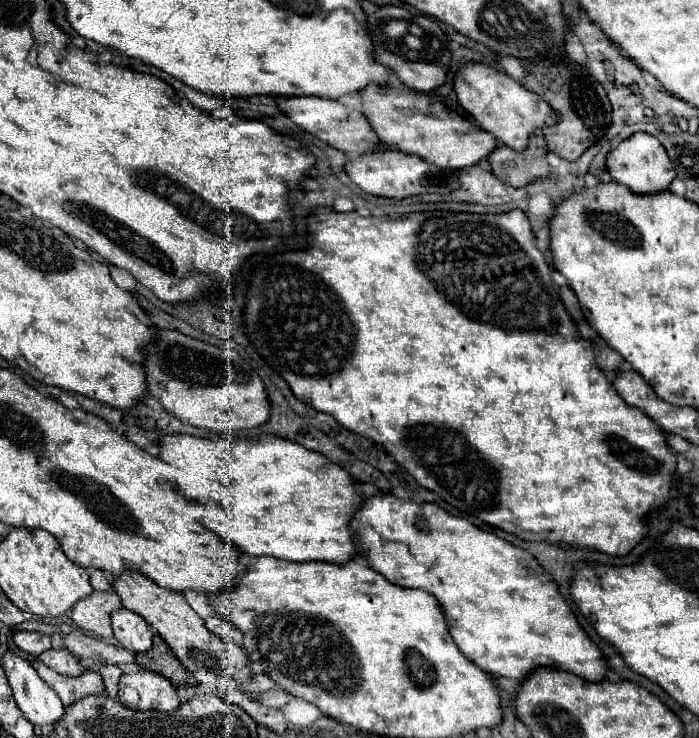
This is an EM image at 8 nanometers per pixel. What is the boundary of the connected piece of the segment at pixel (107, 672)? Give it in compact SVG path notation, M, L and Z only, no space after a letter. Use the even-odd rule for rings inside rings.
M99 662L99 672L102 676L106 693L108 697L115 699L118 696L118 684L121 675L124 673L123 668L113 664L104 664Z

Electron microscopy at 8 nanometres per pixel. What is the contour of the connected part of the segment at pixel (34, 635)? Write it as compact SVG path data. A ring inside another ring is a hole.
M16 632L14 634L14 644L28 652L28 654L34 654L34 656L40 656L40 652L48 650L50 648L50 636L44 636L44 634L38 634L38 632Z

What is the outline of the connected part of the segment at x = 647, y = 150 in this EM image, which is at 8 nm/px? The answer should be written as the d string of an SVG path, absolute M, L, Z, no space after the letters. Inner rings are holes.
M636 132L630 138L622 140L616 148L612 148L606 156L606 170L614 182L624 184L626 188L630 188L636 194L662 192L676 178L676 170L672 168L672 162L664 146L646 132Z

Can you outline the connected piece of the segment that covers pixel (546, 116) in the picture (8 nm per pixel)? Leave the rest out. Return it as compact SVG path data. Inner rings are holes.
M480 62L464 64L454 76L454 94L460 106L474 116L474 120L488 132L496 136L502 144L512 150L524 150L528 144L528 136L546 124L556 120L550 106L534 92L524 88L518 80L510 78L504 72L498 72L492 66Z

